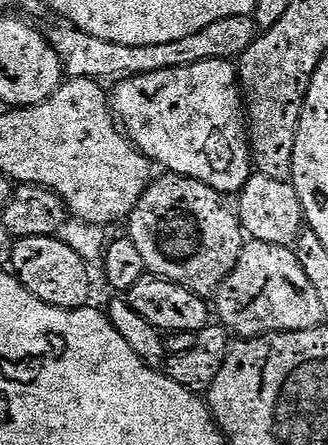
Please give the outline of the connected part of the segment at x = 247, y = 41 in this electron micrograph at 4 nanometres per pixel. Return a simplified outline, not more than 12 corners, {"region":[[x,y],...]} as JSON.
{"region":[[252,16],[159,46],[119,46],[74,24],[44,34],[64,75],[98,82],[236,61]]}

